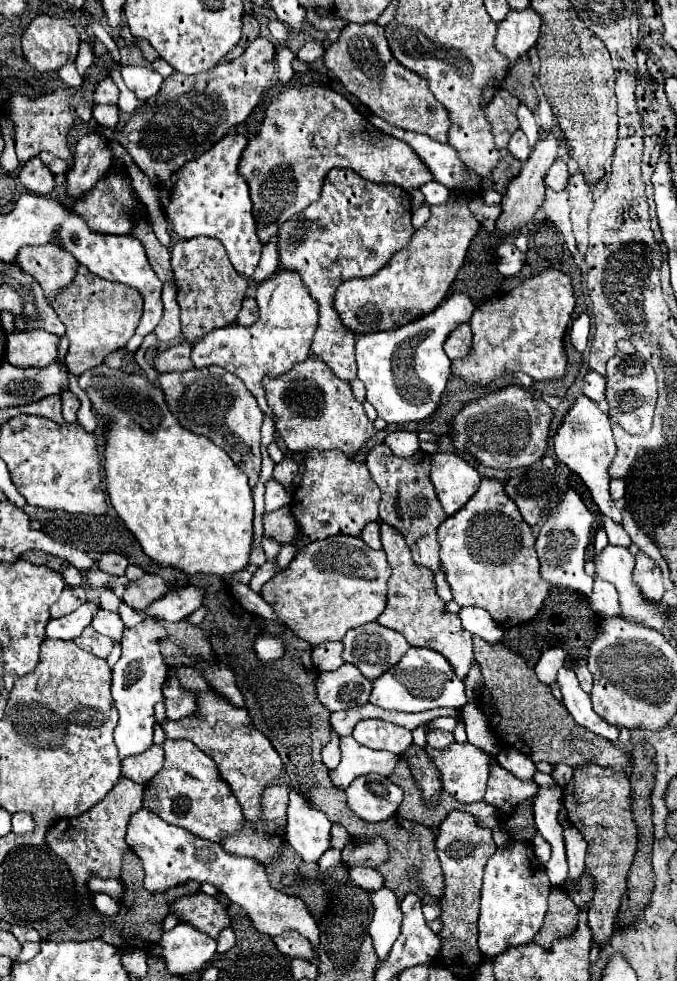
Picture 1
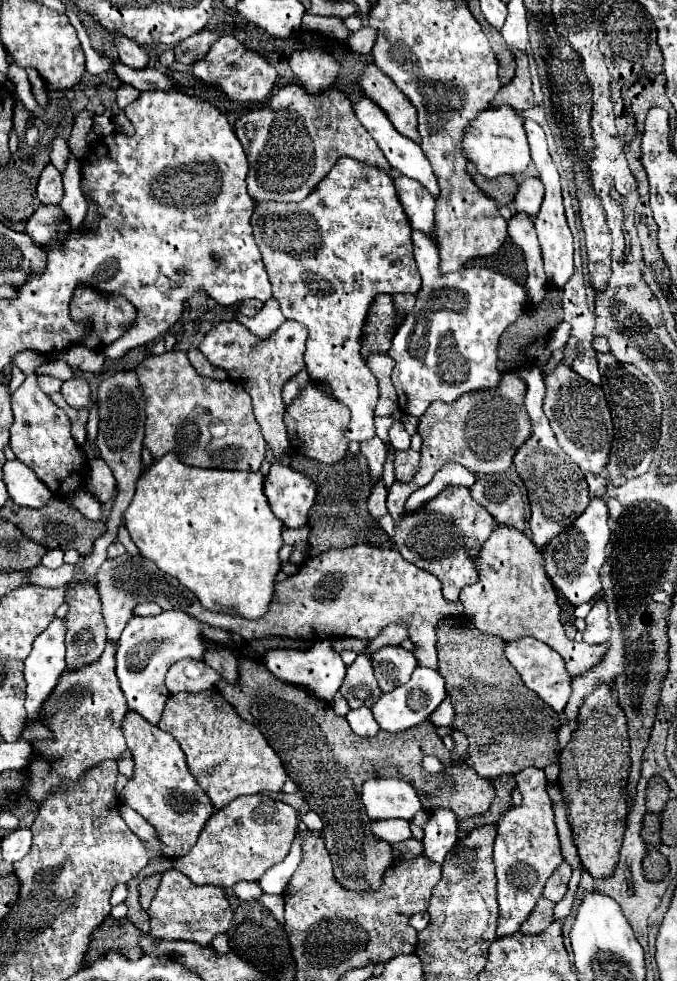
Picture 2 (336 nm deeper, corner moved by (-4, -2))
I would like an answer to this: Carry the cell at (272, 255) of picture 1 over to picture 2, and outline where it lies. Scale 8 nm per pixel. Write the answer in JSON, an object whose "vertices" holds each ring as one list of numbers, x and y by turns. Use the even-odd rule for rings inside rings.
{"vertices":[[269,298,261,312,253,318,245,318,241,314,235,314,235,320,241,322,243,326,247,326,253,334,261,336,261,338,267,338,269,334,273,334,283,322,285,322,285,316,281,314,281,308,279,308,279,302,275,298]]}

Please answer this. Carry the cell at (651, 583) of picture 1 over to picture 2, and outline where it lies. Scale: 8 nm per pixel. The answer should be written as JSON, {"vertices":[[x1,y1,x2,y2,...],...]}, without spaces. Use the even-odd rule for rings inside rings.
{"vertices":[[601,598,593,604,593,610,585,618,587,630,583,634,583,640,589,644,603,644,611,636,611,622,609,622,609,608,607,602]]}

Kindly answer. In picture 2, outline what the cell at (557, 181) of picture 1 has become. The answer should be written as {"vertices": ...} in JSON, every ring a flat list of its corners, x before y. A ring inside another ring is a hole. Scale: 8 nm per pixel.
{"vertices":[[537,176,525,178,525,182,519,186,515,196,515,210,525,212,531,218,537,216,537,210,541,208,541,198,545,194,545,186,541,186]]}

